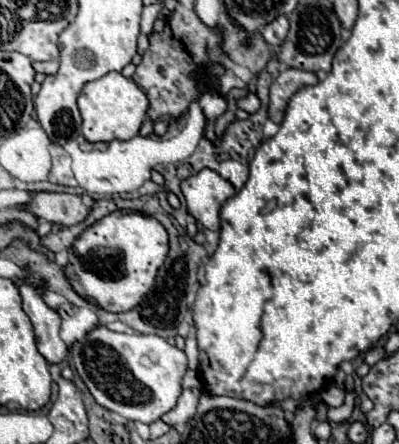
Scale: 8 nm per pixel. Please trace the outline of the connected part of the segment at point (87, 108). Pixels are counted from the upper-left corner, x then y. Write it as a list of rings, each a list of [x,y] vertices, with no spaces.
[[[106,73],[104,77],[90,81],[84,85],[80,97],[78,97],[78,107],[82,113],[82,135],[90,143],[110,143],[114,139],[132,139],[138,135],[146,111],[148,111],[148,97],[146,93],[130,79],[122,77],[122,73]]]

